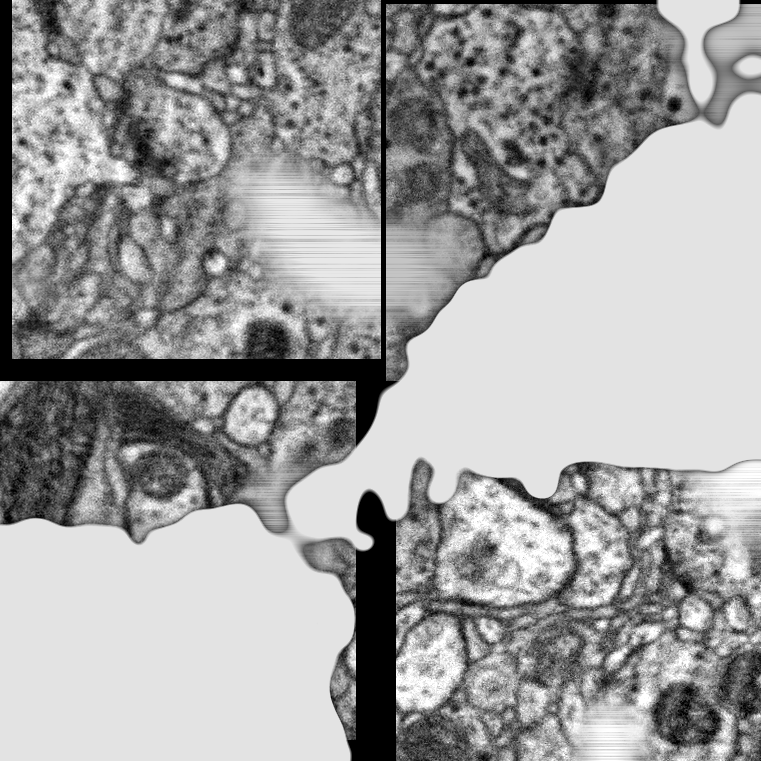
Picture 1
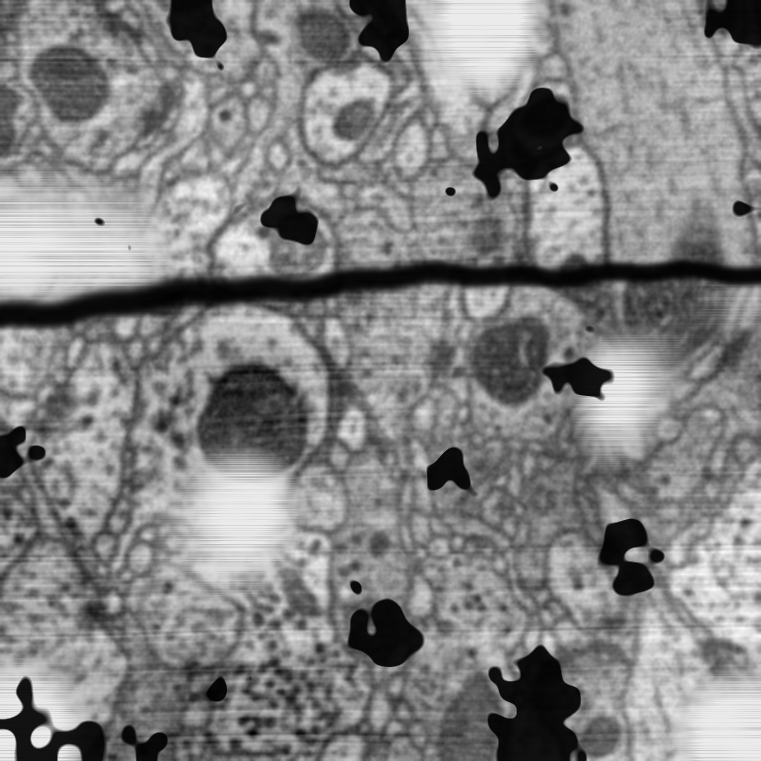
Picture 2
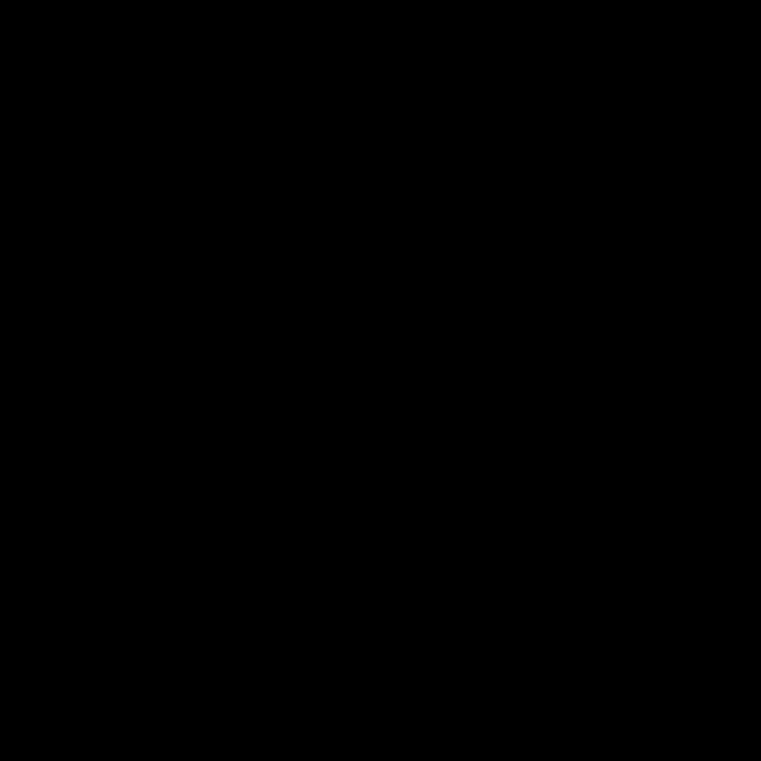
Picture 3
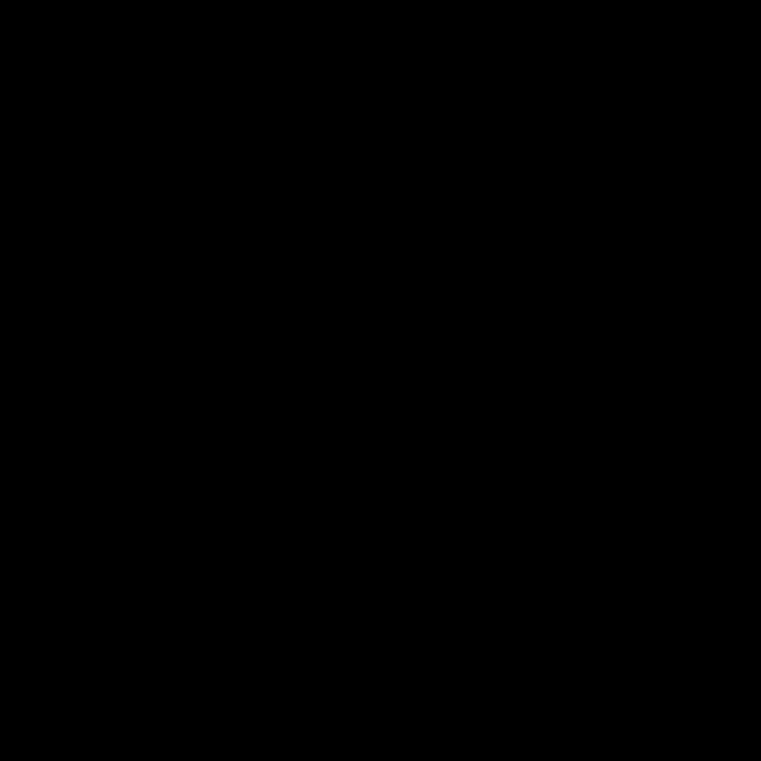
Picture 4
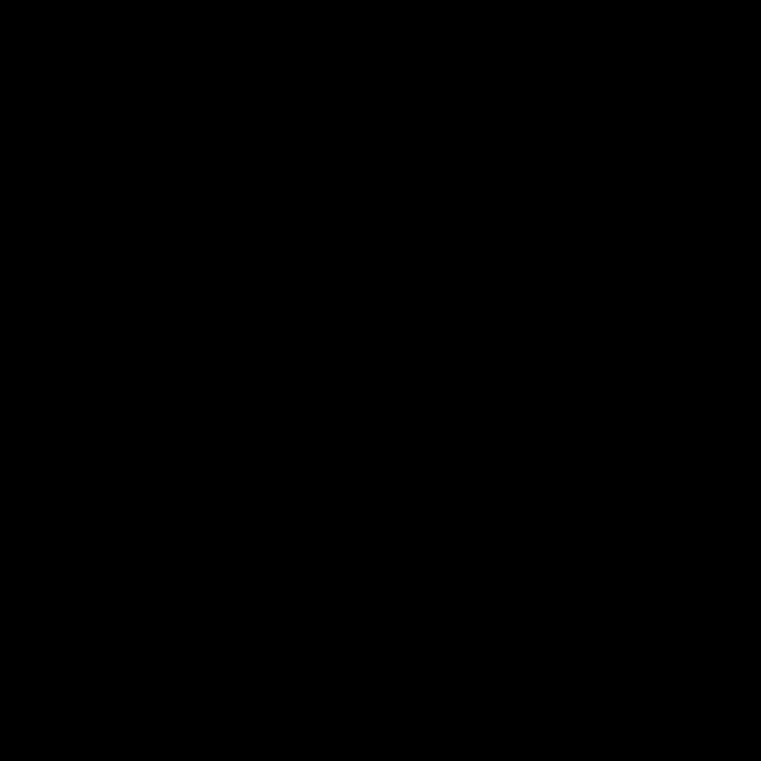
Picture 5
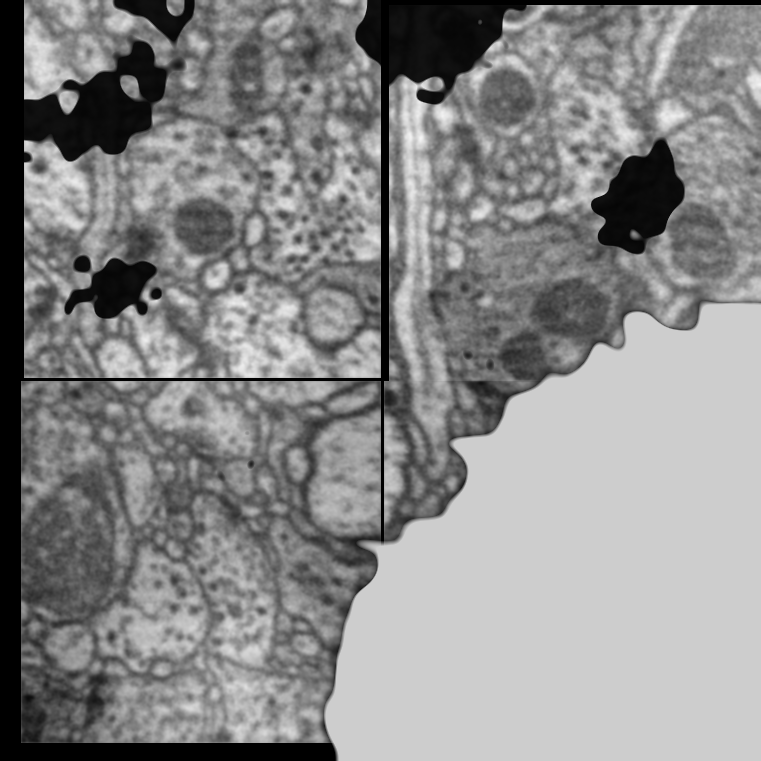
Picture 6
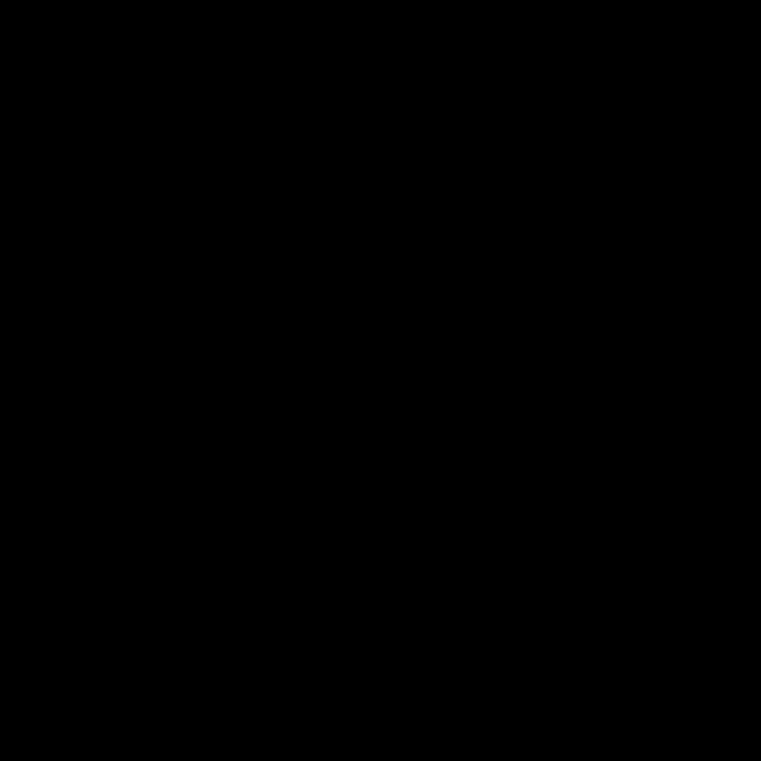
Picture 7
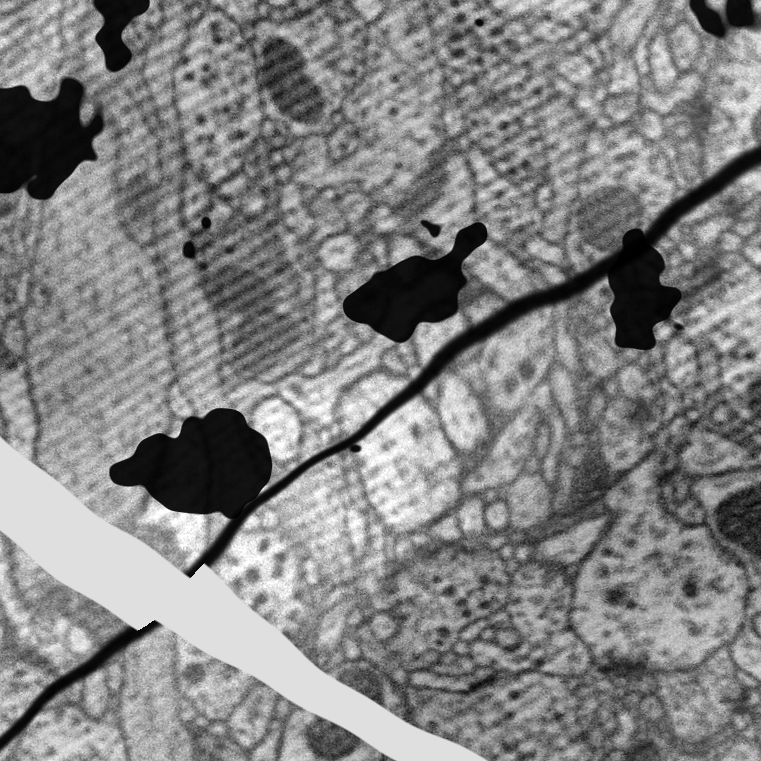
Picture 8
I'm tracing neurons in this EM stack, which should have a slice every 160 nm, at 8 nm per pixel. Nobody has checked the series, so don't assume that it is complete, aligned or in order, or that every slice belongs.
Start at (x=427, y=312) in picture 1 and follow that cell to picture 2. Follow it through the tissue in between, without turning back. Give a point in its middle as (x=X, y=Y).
(x=353, y=429)

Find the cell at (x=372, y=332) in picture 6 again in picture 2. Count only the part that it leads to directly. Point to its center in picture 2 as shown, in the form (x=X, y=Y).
(x=220, y=428)

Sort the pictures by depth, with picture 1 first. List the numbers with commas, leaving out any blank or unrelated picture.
1, 2, 6, 8

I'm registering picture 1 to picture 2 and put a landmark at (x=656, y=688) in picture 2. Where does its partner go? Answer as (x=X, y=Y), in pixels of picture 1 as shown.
(x=131, y=29)

